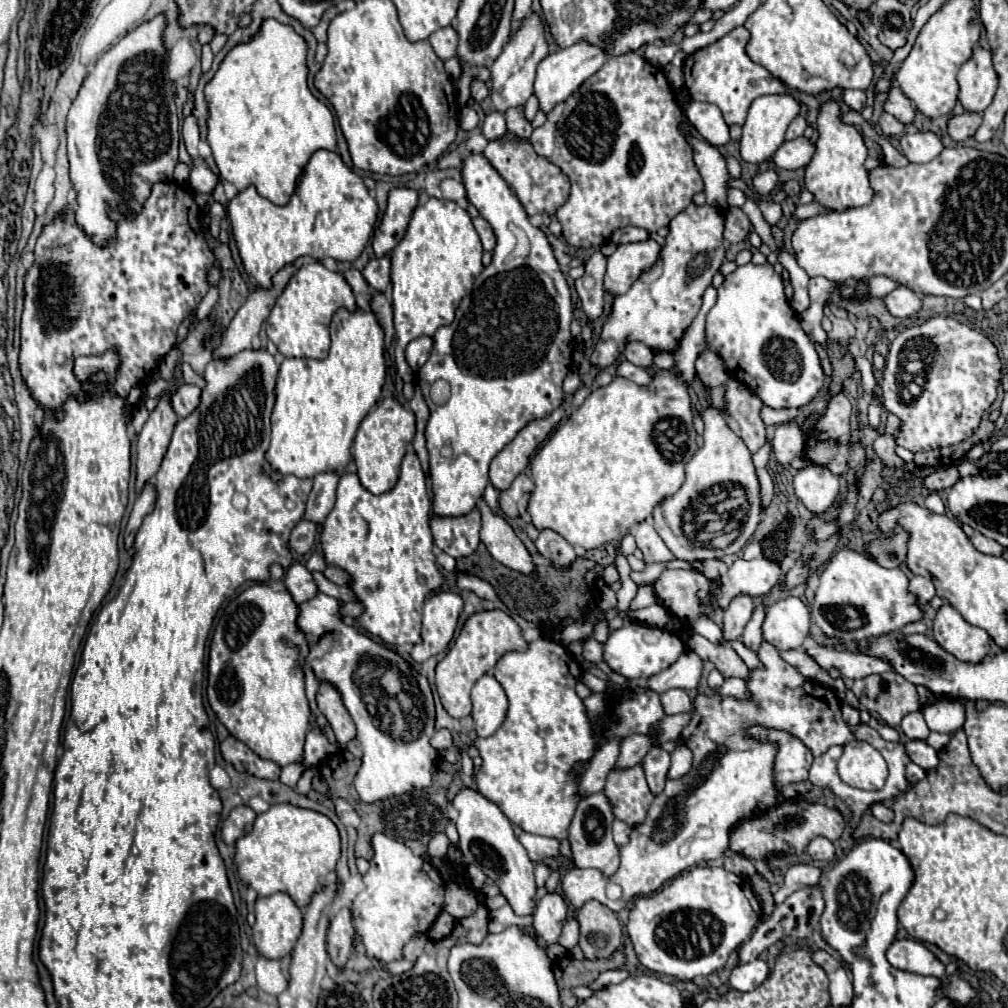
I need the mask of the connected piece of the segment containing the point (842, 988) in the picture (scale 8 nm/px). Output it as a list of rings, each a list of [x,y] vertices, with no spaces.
[[[817,949],[813,951],[813,961],[827,973],[829,977],[829,993],[831,1005],[849,1005],[853,999],[853,983],[849,973],[843,969],[843,961],[831,957],[827,951]]]

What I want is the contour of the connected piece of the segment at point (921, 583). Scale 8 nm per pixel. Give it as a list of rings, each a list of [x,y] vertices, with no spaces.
[[[915,575],[915,577],[909,581],[909,591],[917,595],[917,599],[919,599],[921,605],[929,603],[931,597],[935,595],[935,587],[933,587],[931,579],[927,579],[927,577],[919,577],[919,575]]]

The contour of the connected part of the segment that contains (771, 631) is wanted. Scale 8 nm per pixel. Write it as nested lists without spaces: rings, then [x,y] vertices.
[[[783,597],[767,607],[763,639],[779,651],[797,649],[809,635],[811,613],[799,597]]]

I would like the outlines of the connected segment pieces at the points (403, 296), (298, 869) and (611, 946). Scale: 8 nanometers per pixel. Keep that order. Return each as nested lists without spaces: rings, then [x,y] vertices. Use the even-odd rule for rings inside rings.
[[[431,197],[425,205],[413,209],[405,237],[389,255],[397,335],[395,365],[403,381],[411,383],[416,379],[405,359],[407,343],[421,335],[433,335],[443,325],[451,325],[459,301],[471,291],[473,279],[483,271],[481,255],[483,247],[471,217],[457,203]]]
[[[289,803],[271,805],[269,811],[257,815],[253,829],[237,841],[237,853],[235,853],[235,865],[241,881],[253,887],[259,897],[269,897],[273,893],[283,891],[301,909],[307,907],[311,897],[325,887],[325,879],[331,871],[335,871],[337,861],[339,861],[339,831],[335,823],[321,813],[293,807]]]
[[[587,901],[577,911],[577,921],[581,927],[579,947],[587,959],[609,957],[613,951],[623,947],[621,923],[615,913],[599,901]]]

